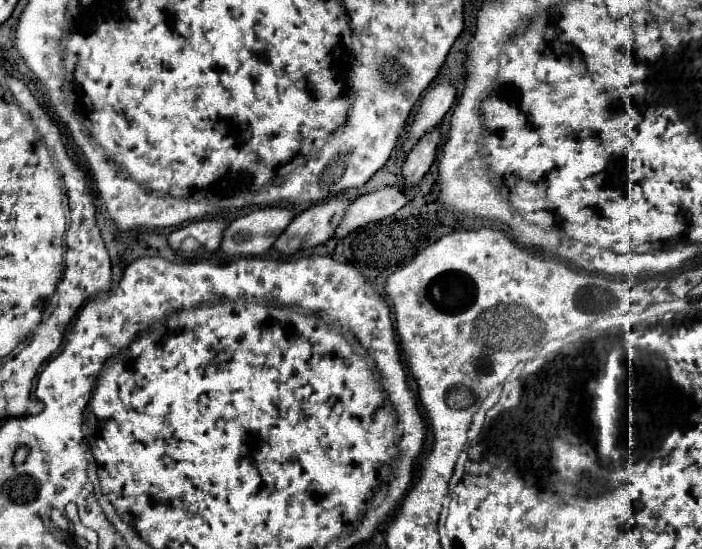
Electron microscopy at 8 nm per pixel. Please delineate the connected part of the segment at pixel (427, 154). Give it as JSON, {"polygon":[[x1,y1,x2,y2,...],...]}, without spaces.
{"polygon":[[439,127,427,131,427,135,423,135,419,139,419,143,411,149,411,153,407,155,405,165,403,165,405,185,419,183,419,179,429,171,429,167,435,161,439,143,441,143,441,131,439,131]]}

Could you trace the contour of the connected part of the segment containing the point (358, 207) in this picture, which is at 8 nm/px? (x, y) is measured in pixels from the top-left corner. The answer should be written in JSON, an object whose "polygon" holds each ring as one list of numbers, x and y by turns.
{"polygon":[[381,187,377,191,365,193,351,203,341,227,335,231,335,237,343,237,369,221,389,217,399,211,407,201,409,197,403,187]]}

